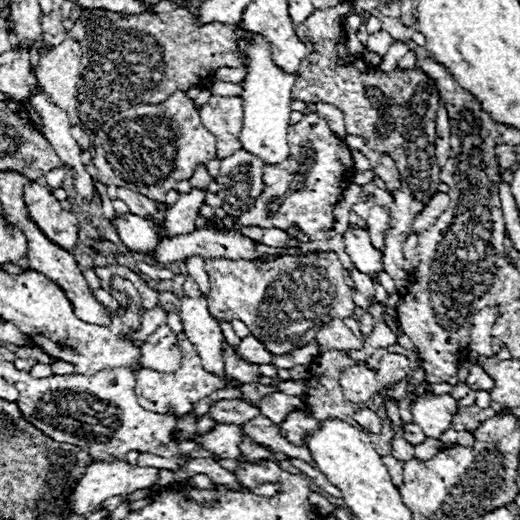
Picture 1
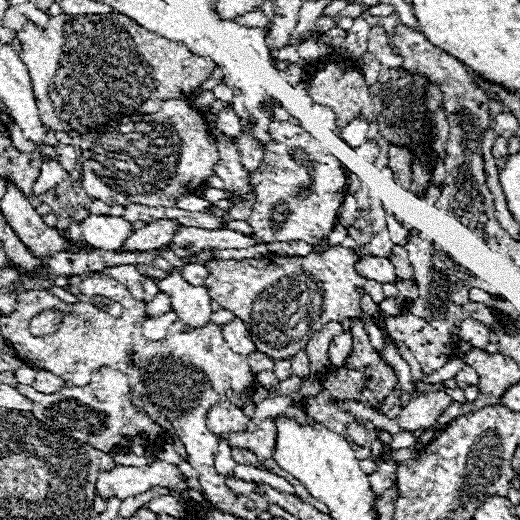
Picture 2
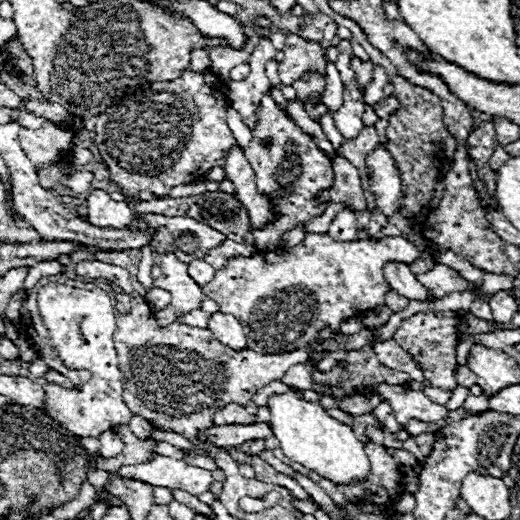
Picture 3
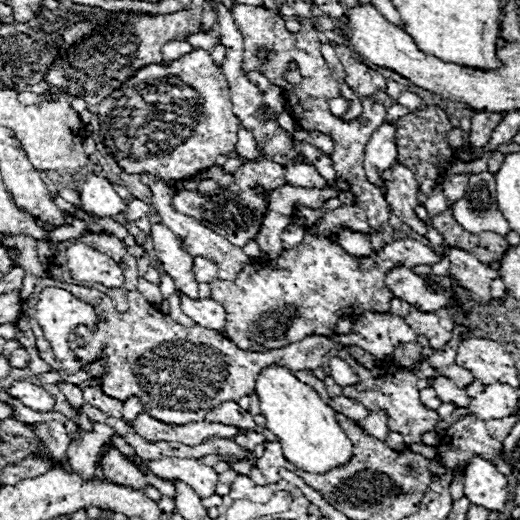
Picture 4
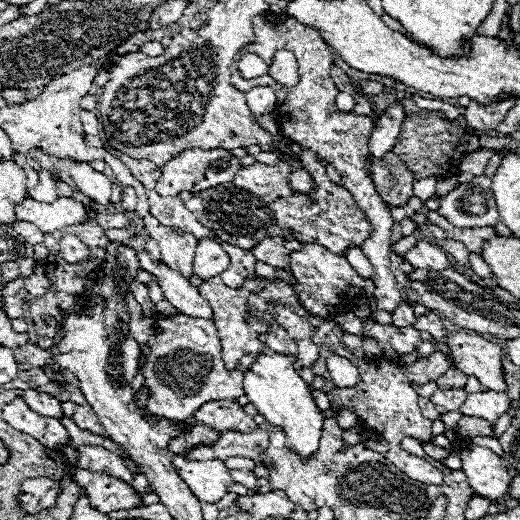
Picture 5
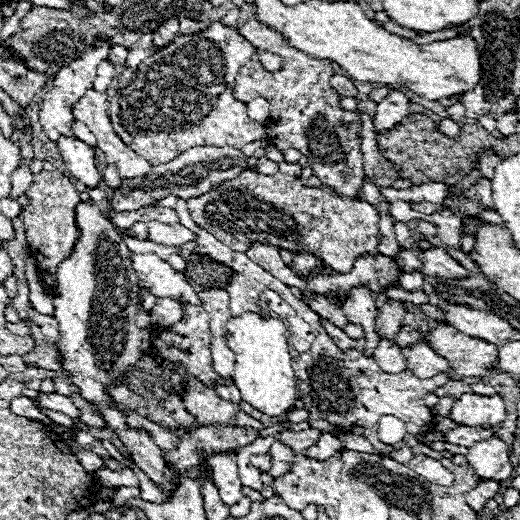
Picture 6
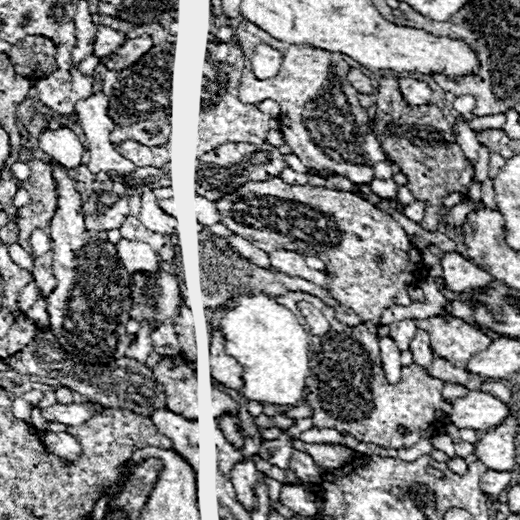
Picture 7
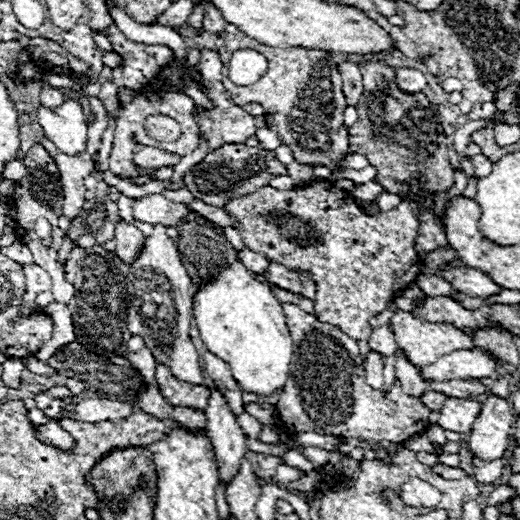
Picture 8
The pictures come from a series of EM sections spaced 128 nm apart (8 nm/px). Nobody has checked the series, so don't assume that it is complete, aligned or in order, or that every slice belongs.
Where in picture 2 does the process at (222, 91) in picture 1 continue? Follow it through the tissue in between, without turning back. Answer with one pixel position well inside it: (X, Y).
(228, 122)

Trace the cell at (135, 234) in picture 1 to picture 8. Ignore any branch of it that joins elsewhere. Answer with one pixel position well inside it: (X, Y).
(67, 126)

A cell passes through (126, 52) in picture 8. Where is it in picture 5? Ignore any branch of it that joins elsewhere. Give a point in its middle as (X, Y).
(168, 14)

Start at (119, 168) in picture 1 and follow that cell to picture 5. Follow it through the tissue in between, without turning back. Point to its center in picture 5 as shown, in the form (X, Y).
(200, 110)

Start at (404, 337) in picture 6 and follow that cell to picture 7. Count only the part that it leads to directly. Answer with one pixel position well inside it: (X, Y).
(421, 347)

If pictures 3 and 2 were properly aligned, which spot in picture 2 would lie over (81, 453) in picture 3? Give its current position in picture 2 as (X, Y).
(79, 458)

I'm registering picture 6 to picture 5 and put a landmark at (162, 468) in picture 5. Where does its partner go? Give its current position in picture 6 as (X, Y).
(166, 467)

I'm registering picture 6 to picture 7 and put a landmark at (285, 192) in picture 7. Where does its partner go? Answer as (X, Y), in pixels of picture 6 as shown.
(261, 193)

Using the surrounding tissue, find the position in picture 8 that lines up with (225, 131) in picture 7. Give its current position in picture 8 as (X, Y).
(213, 132)

